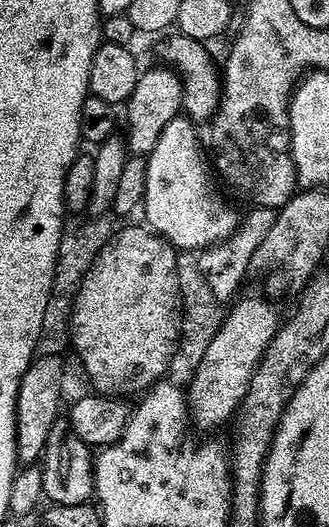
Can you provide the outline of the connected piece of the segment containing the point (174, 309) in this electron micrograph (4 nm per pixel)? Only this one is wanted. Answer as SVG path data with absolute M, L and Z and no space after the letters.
M128 226L113 233L100 249L95 264L86 272L72 307L70 342L74 353L84 361L91 389L97 395L124 396L122 394L132 394L135 390L147 391L167 375L168 361L180 337L182 303L176 275L177 251L167 239L140 226Z

